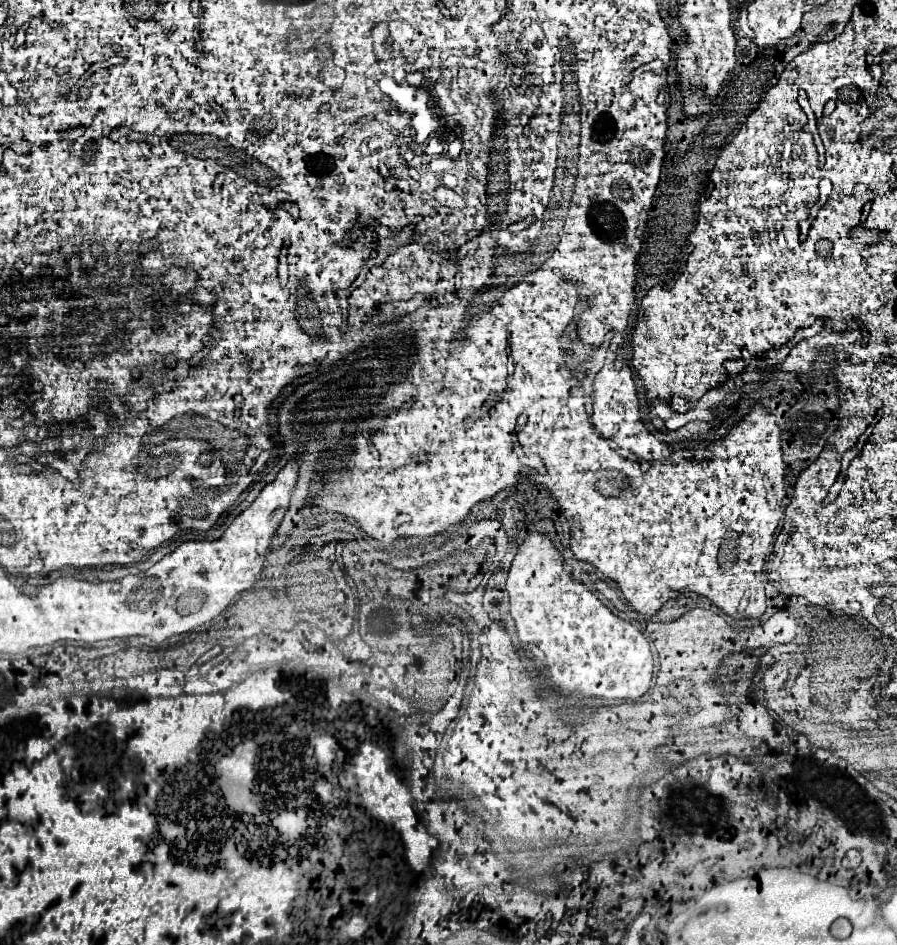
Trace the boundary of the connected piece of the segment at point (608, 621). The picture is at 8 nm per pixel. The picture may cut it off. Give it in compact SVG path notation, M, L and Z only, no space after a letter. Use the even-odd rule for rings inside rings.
M531 533L523 541L509 569L505 591L511 603L511 617L515 621L519 643L535 645L543 651L545 669L549 671L555 689L581 695L581 699L597 697L609 701L637 701L647 693L653 677L653 653L645 635L635 625L613 615L595 593L563 571L563 559L547 535Z

